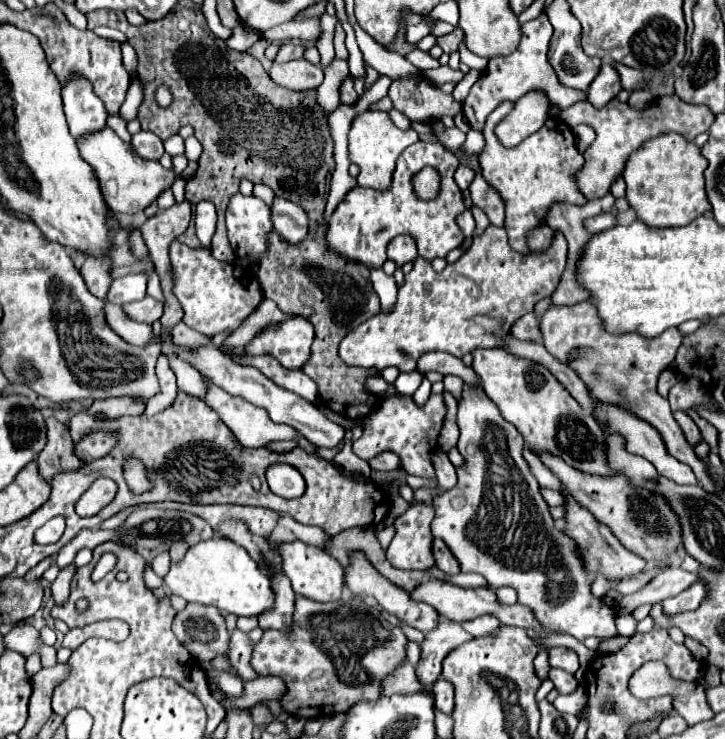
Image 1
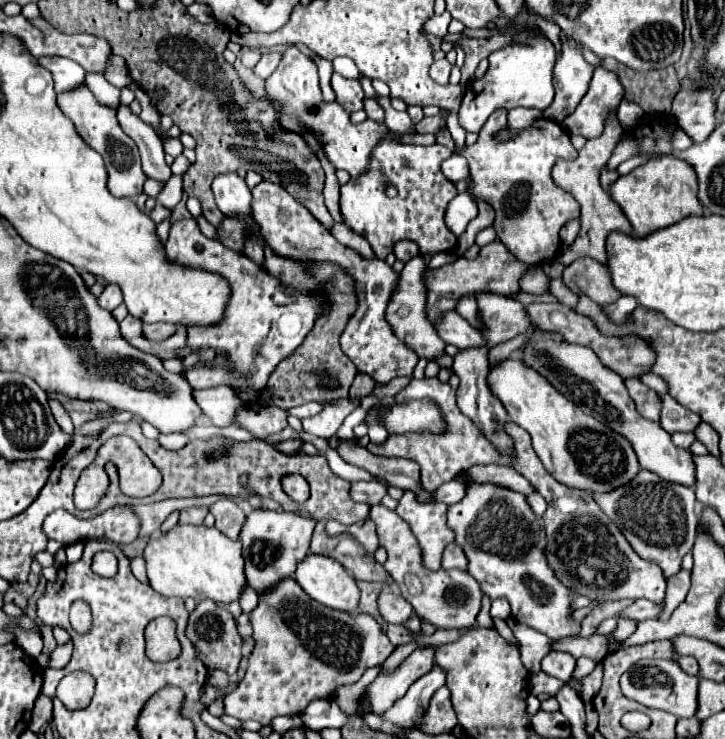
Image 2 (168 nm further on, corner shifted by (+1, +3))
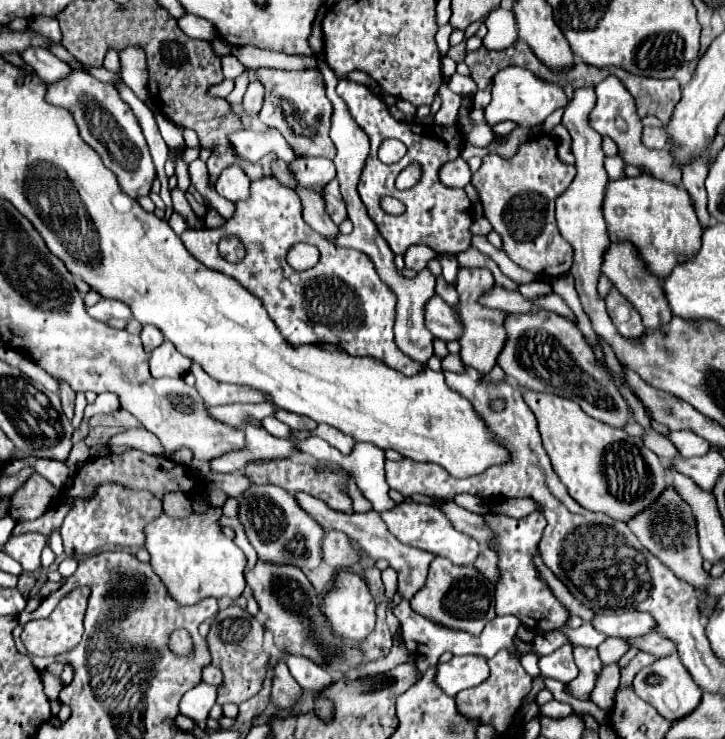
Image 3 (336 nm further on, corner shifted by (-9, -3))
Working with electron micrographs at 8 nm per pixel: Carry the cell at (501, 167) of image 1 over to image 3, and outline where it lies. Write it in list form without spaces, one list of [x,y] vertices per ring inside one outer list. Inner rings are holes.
[[[542,134],[520,146],[518,154],[504,160],[496,154],[484,156],[480,170],[472,176],[472,184],[480,192],[484,216],[502,238],[502,250],[520,268],[538,276],[556,278],[572,266],[572,246],[562,238],[556,218],[554,200],[570,186],[576,168],[558,160],[556,138]]]

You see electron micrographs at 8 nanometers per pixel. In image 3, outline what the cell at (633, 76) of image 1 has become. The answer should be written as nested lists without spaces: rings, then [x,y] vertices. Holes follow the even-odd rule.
[[[504,6],[492,10],[492,16],[486,18],[486,28],[488,34],[484,36],[484,46],[492,50],[508,48],[518,38],[518,26],[516,20],[512,18],[512,10]]]

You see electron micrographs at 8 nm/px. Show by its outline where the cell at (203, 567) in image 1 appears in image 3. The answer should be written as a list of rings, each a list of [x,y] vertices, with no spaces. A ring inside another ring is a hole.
[[[208,504],[204,512],[192,512],[186,518],[170,518],[162,512],[154,522],[144,526],[144,546],[150,552],[150,564],[164,580],[168,592],[172,592],[172,598],[184,606],[192,606],[208,596],[234,600],[242,596],[246,588],[246,556],[234,540],[222,534],[220,516],[222,508]]]

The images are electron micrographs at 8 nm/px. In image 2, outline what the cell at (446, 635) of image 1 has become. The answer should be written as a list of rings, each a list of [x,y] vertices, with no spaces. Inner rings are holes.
[[[420,646],[396,670],[380,674],[364,692],[364,698],[370,700],[374,714],[382,714],[382,710],[388,710],[418,678],[422,678],[422,674],[430,672],[432,666],[434,646]]]

